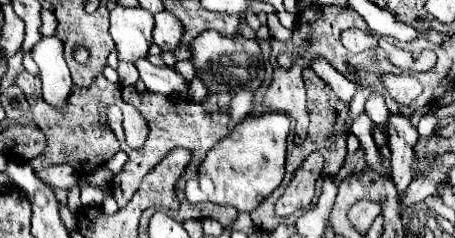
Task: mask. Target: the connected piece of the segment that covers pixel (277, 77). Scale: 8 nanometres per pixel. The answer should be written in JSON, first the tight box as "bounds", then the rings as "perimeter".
{"bounds":[263,58,309,144],"perimeter":[[[277,58],[273,60],[273,82],[263,98],[263,104],[269,110],[283,110],[287,112],[295,122],[297,122],[297,130],[293,136],[295,144],[301,144],[307,136],[307,126],[309,126],[309,110],[307,110],[307,102],[305,102],[305,84],[301,78],[301,66],[299,64],[291,64],[291,68],[281,68],[277,64]]]}

